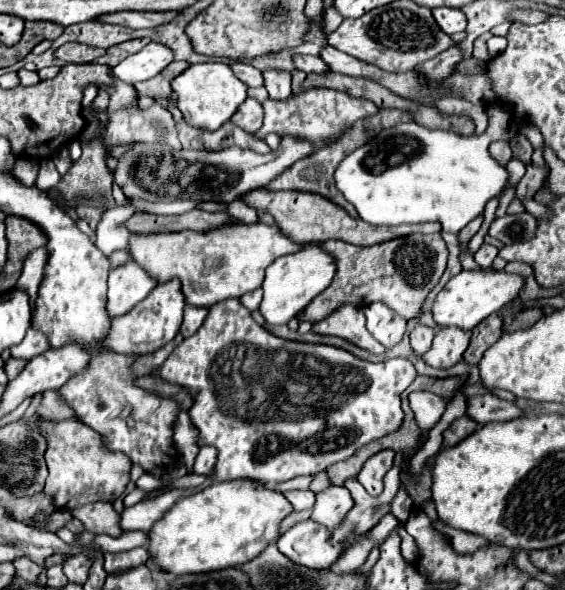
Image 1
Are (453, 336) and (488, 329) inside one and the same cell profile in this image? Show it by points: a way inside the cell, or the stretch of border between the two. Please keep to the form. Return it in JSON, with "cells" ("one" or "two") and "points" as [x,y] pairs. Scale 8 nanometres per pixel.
{"cells":"two","points":[[463,360],[464,353],[466,352],[466,349],[468,349],[468,347],[470,346],[472,332]]}

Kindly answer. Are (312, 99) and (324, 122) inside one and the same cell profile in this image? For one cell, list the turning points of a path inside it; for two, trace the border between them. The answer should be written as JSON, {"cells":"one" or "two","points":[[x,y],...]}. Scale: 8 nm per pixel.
{"cells":"one","points":[[319,110]]}

